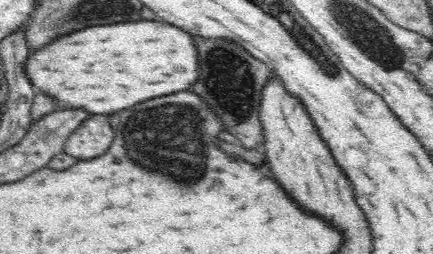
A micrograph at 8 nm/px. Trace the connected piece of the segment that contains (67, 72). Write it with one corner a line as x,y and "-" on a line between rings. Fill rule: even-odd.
163,21
90,26
32,52
25,75
37,92
59,102
64,111
110,116
154,98
190,91
198,82
198,50
186,31

